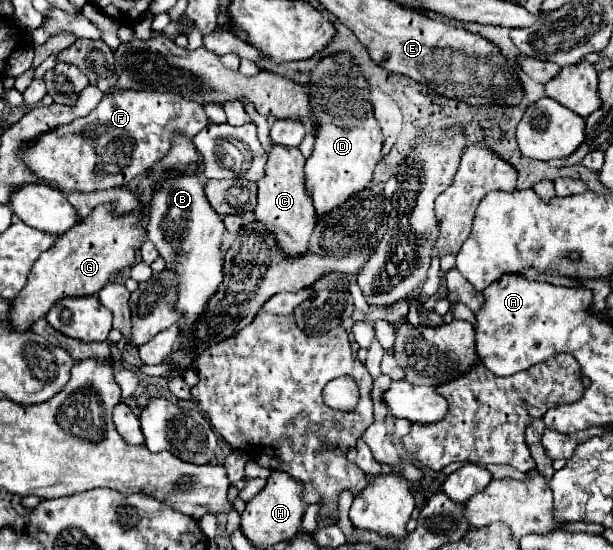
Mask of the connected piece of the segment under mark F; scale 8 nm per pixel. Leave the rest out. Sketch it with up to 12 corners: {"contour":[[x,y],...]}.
{"contour":[[125,89],[23,143],[63,193],[127,187],[203,107]]}

